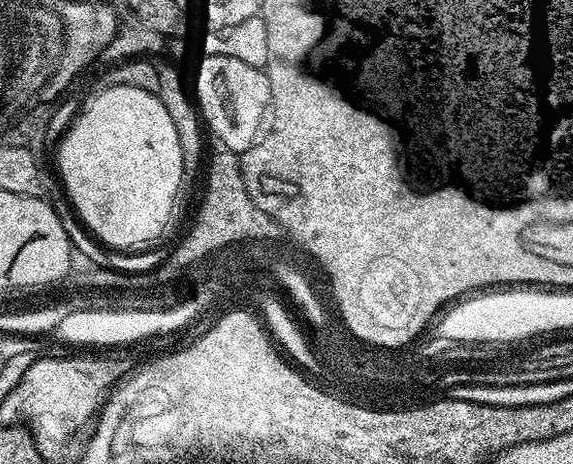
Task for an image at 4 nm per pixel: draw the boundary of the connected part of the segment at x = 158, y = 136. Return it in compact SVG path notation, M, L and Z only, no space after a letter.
M121 83L101 90L84 110L81 108L75 114L58 142L54 161L60 164L64 189L81 219L88 224L89 231L116 249L128 249L131 245L144 245L163 235L172 217L180 184L186 181L184 152L170 111L166 111L164 104L147 87L140 86L139 89L136 85Z

